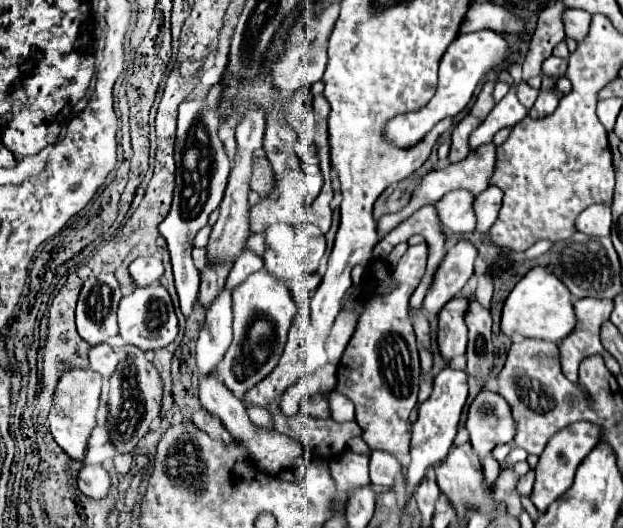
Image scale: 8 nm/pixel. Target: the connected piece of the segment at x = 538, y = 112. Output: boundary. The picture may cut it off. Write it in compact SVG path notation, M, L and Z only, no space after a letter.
M543 75L541 95L537 97L537 101L535 101L533 109L529 111L529 117L533 117L533 119L543 119L543 117L551 115L551 113L557 109L557 103L559 103L559 99L557 99L557 97L555 97L555 95L549 91L553 85L555 85L555 83L553 83L549 77L545 77L545 75Z

